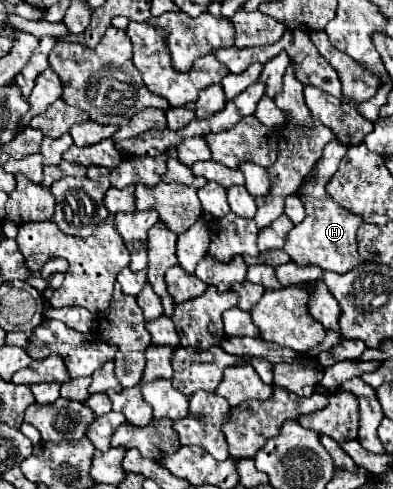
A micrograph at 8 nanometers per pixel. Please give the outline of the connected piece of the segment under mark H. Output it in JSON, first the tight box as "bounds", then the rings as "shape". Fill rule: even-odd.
{"bounds":[284,140,362,274],"shape":[[[332,140],[326,144],[324,152],[322,152],[322,160],[318,162],[318,178],[304,182],[302,188],[298,190],[298,196],[306,208],[306,218],[292,228],[290,236],[286,238],[286,248],[284,252],[292,258],[292,262],[308,266],[320,266],[322,270],[330,270],[336,274],[346,274],[350,272],[350,268],[356,268],[362,260],[358,256],[358,240],[356,240],[356,232],[362,226],[362,218],[342,206],[338,206],[332,196],[326,192],[326,182],[328,182],[328,174],[324,170],[336,170],[338,162],[344,158],[346,154],[346,146],[338,144],[338,140]]]}

